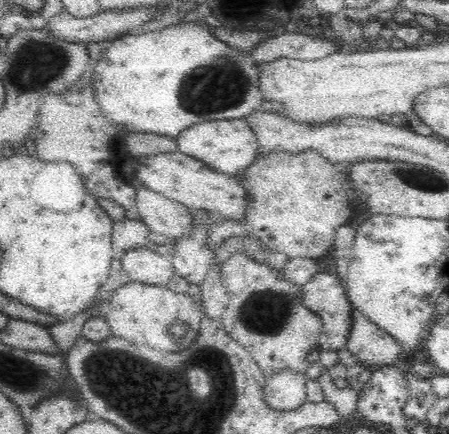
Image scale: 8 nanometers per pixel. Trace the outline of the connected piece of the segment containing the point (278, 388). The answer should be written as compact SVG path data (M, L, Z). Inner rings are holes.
M295 370L280 371L275 377L268 378L264 386L264 402L277 411L291 411L306 402L308 375Z

